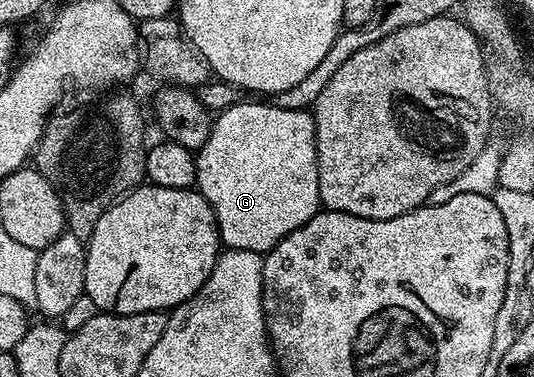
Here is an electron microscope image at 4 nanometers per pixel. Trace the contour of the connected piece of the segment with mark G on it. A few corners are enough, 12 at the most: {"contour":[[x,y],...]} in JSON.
{"contour":[[306,110],[213,117],[196,188],[227,249],[270,252],[320,210]]}

